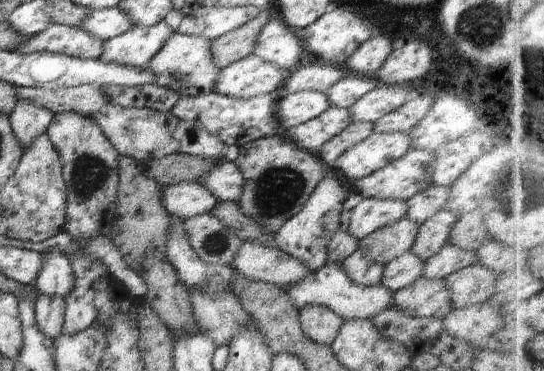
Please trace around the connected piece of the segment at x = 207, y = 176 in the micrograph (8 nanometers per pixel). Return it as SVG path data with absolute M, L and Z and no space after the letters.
M221 160L194 182L204 186L219 202L224 200L237 202L241 197L245 179L234 162Z

